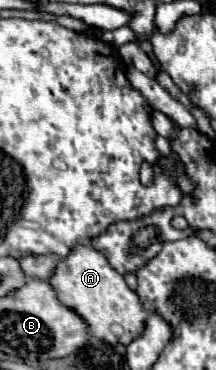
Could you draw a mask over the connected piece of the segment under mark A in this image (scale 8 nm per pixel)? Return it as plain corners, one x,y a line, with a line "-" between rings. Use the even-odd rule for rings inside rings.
74,245
74,249
58,261
48,283
56,291
58,301
86,321
90,335
94,337
112,345
116,345
116,341
128,345
144,331
144,323
150,313
140,305
138,295
128,289
124,277
116,273
108,265
106,257
90,245

